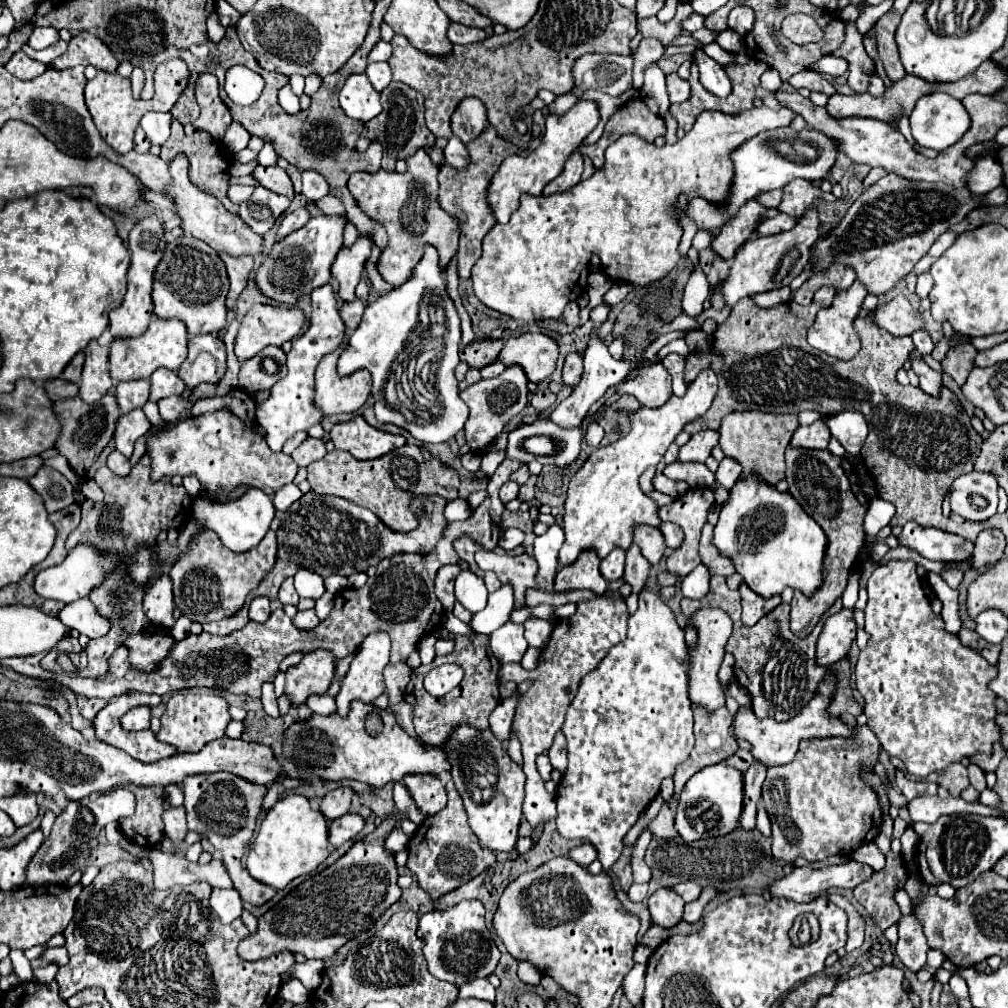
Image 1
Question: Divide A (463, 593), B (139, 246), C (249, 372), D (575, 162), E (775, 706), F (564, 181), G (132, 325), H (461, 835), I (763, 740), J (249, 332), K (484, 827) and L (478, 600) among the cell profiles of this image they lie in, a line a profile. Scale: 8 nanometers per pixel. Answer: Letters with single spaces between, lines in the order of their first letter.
A L
B G
C
D F
E
H
I
J
K

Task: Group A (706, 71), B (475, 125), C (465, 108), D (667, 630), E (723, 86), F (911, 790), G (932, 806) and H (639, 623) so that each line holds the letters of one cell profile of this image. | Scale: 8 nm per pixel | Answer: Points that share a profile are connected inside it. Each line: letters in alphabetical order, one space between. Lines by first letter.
A E
B C
D H
F
G

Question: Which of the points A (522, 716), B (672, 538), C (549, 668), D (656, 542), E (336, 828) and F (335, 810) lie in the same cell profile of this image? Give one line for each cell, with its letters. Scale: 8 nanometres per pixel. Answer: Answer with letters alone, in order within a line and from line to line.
A C
B
D
E
F

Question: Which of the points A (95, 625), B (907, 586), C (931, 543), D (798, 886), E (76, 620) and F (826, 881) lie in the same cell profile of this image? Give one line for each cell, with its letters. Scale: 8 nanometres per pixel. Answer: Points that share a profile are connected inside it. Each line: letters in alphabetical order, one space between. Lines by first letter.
A E
B
C
D F

